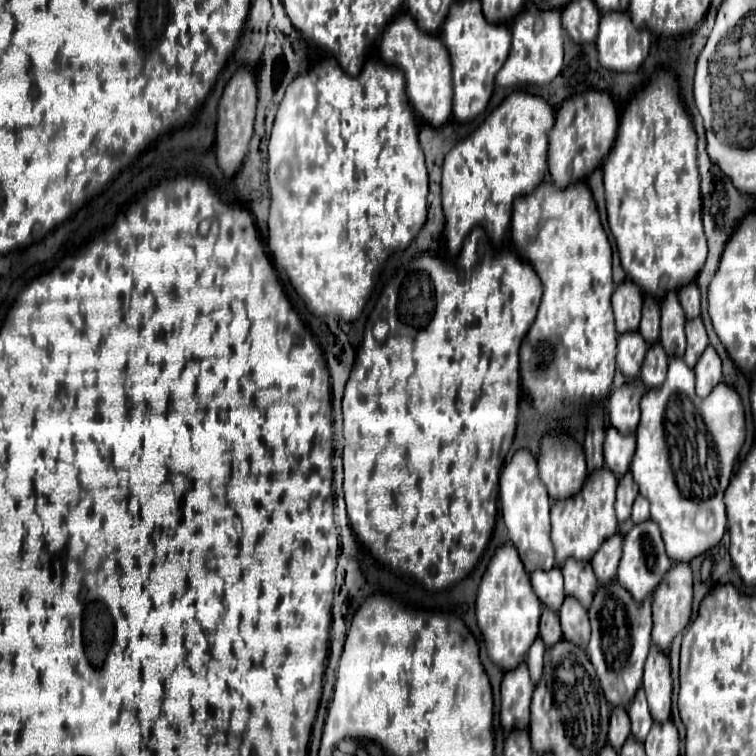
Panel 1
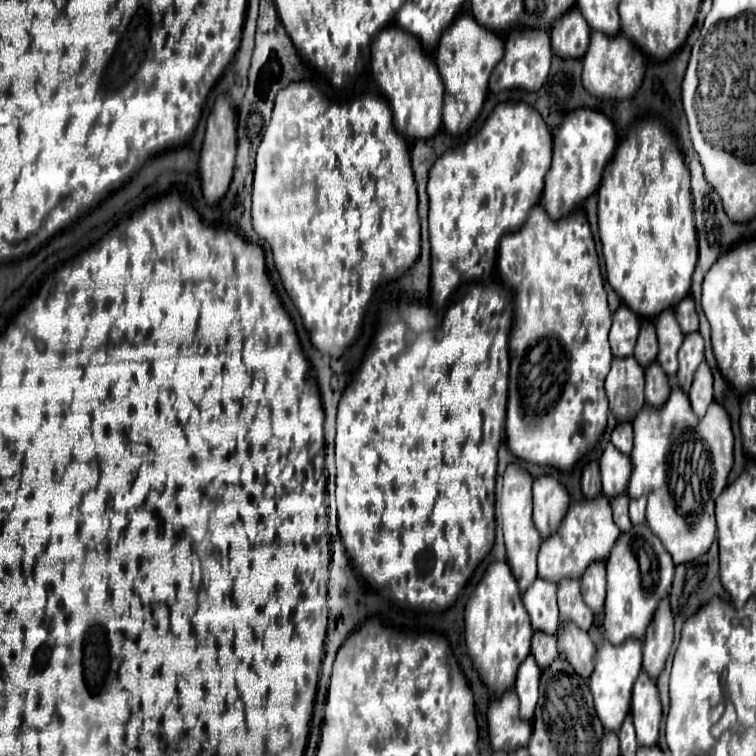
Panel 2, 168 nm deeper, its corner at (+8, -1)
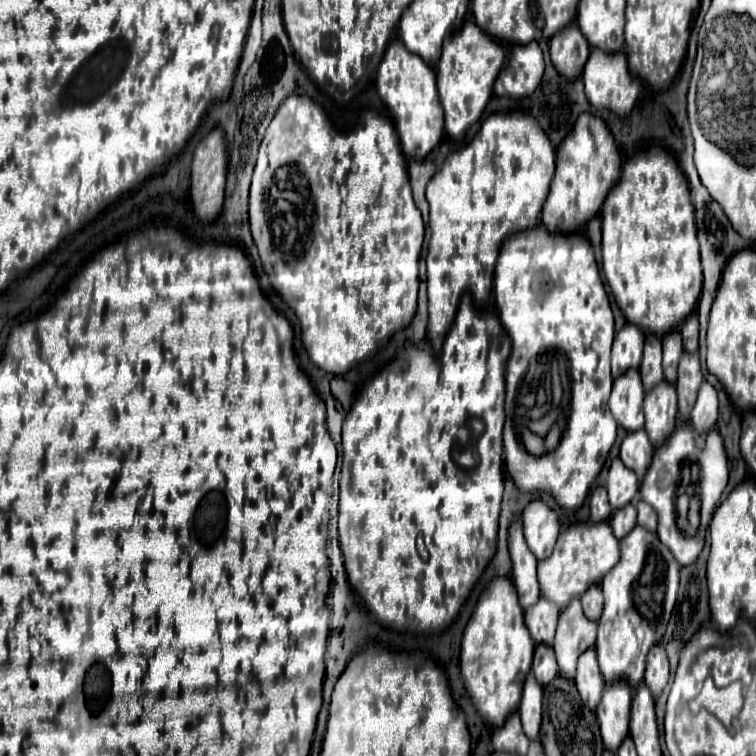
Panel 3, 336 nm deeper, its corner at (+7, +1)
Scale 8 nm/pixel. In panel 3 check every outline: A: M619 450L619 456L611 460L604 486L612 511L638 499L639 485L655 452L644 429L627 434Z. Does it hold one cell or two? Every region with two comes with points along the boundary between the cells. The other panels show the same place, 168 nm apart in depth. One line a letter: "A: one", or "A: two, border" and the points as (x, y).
A: two, border (618, 456), (635, 474), (639, 483)

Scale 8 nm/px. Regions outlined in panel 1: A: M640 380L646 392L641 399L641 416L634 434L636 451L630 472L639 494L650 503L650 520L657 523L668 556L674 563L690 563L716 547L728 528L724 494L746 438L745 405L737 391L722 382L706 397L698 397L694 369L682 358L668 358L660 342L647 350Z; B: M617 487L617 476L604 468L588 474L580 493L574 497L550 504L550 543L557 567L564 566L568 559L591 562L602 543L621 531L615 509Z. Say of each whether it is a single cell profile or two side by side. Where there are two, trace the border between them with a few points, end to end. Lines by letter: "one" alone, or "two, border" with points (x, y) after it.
A: two, border (670, 358), (664, 381), (659, 386), (646, 390)
B: one

